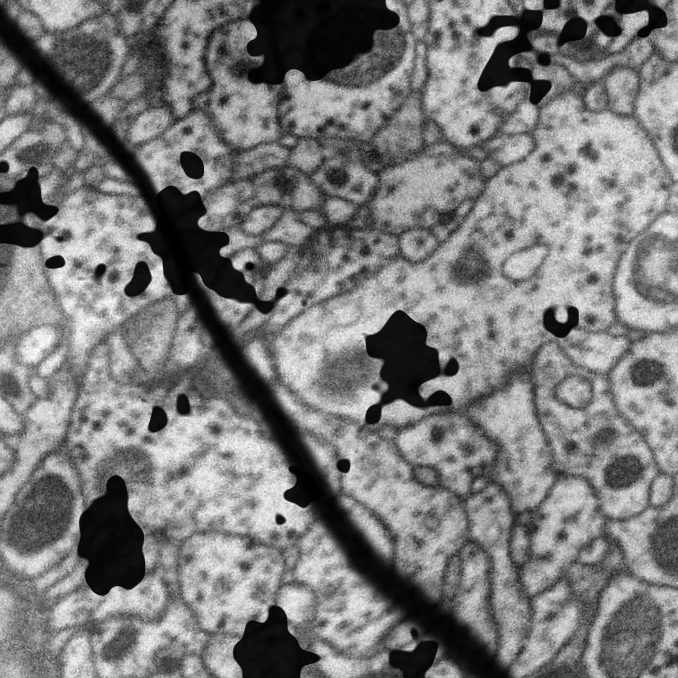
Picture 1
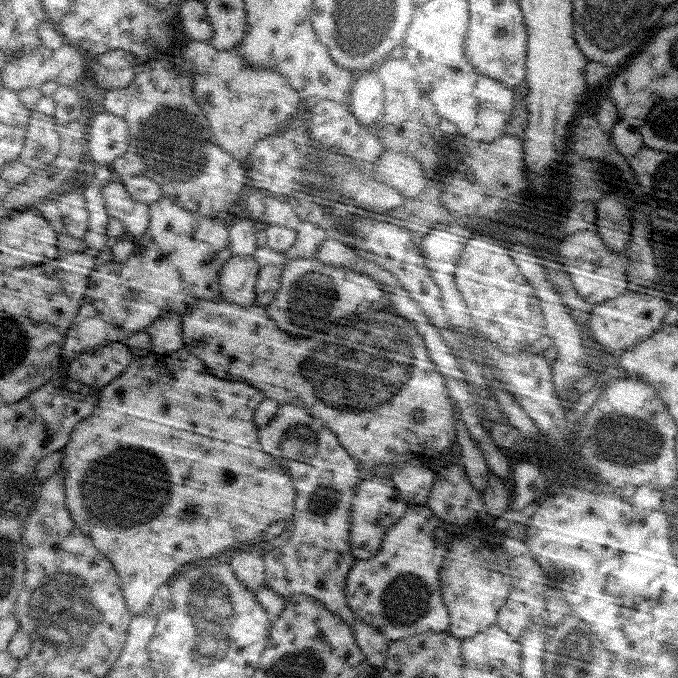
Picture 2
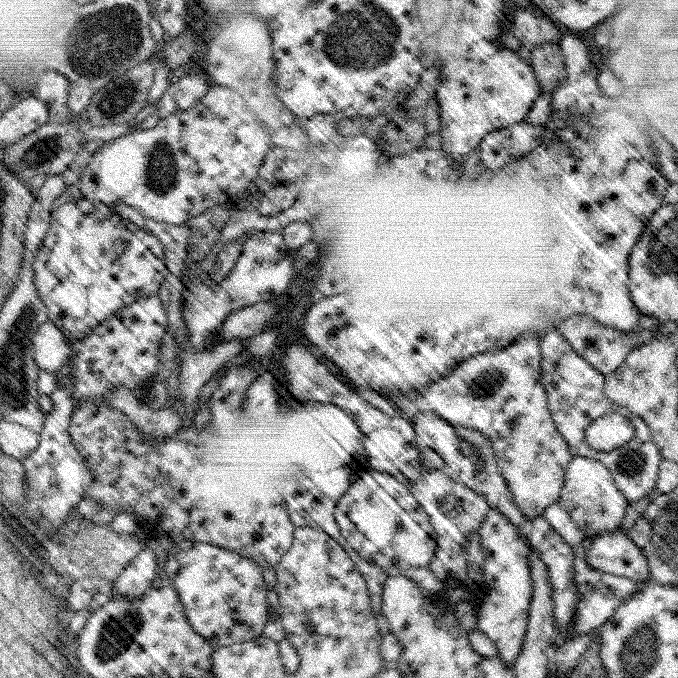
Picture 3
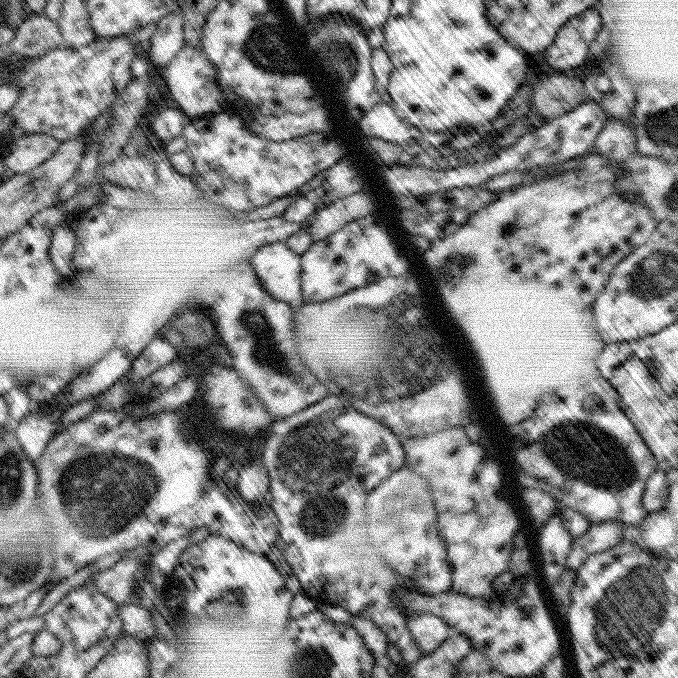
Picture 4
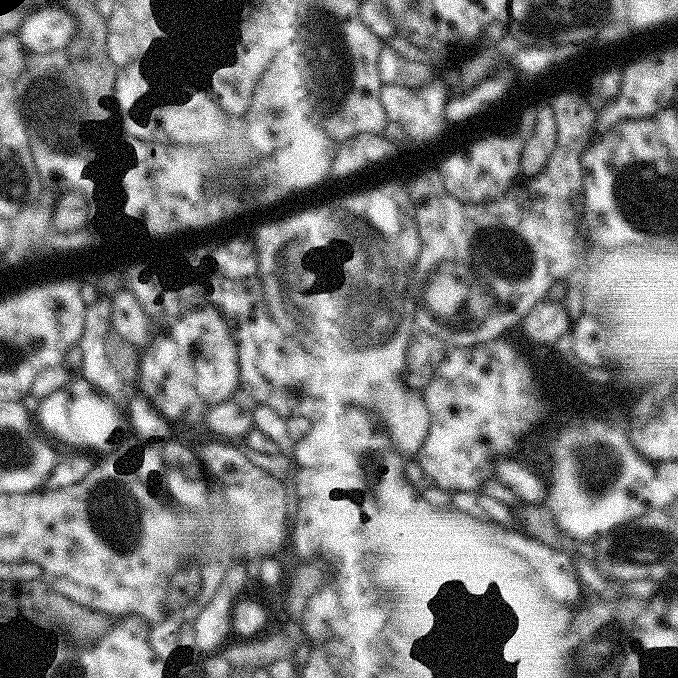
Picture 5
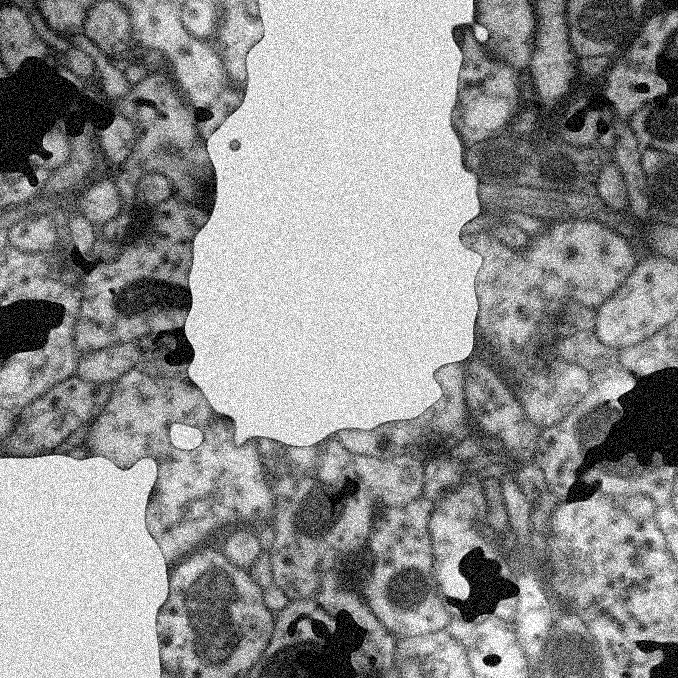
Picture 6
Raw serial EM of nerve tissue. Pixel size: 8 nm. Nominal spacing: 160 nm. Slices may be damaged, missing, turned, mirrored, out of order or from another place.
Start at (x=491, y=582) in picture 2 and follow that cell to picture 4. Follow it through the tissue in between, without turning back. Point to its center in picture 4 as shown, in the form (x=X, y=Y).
(x=483, y=506)

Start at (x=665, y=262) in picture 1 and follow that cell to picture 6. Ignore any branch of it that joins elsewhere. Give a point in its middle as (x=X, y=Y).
(x=656, y=292)

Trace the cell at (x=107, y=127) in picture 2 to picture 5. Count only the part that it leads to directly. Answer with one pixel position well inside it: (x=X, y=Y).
(x=248, y=618)

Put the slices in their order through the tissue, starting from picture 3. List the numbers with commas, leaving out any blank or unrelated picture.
3, 1, 4, 5, 6, 2

